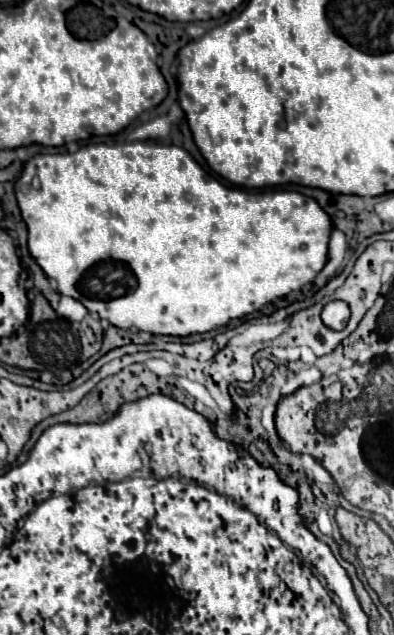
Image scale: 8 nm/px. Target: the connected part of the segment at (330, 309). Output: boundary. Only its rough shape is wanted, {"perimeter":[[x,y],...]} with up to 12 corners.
{"perimeter":[[331,301],[323,307],[321,321],[333,331],[345,329],[349,305]]}

